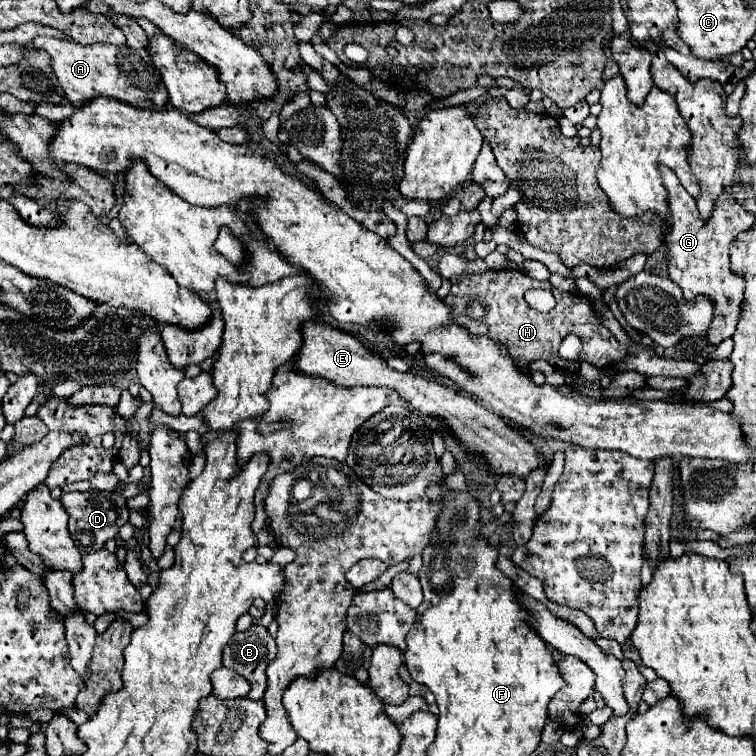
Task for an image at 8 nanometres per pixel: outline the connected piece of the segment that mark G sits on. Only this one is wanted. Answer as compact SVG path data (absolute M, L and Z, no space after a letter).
M658 166L658 170L662 174L662 184L668 190L668 208L670 208L668 232L664 236L668 276L682 288L684 298L692 300L696 294L706 294L716 302L714 320L708 330L708 340L712 344L720 344L736 330L740 302L744 298L744 284L746 284L744 276L736 274L730 268L730 246L738 238L738 234L748 232L752 228L754 216L748 214L748 210L732 196L734 184L730 184L728 190L716 198L710 218L702 220L696 210L694 198L684 190L676 174L666 166Z

